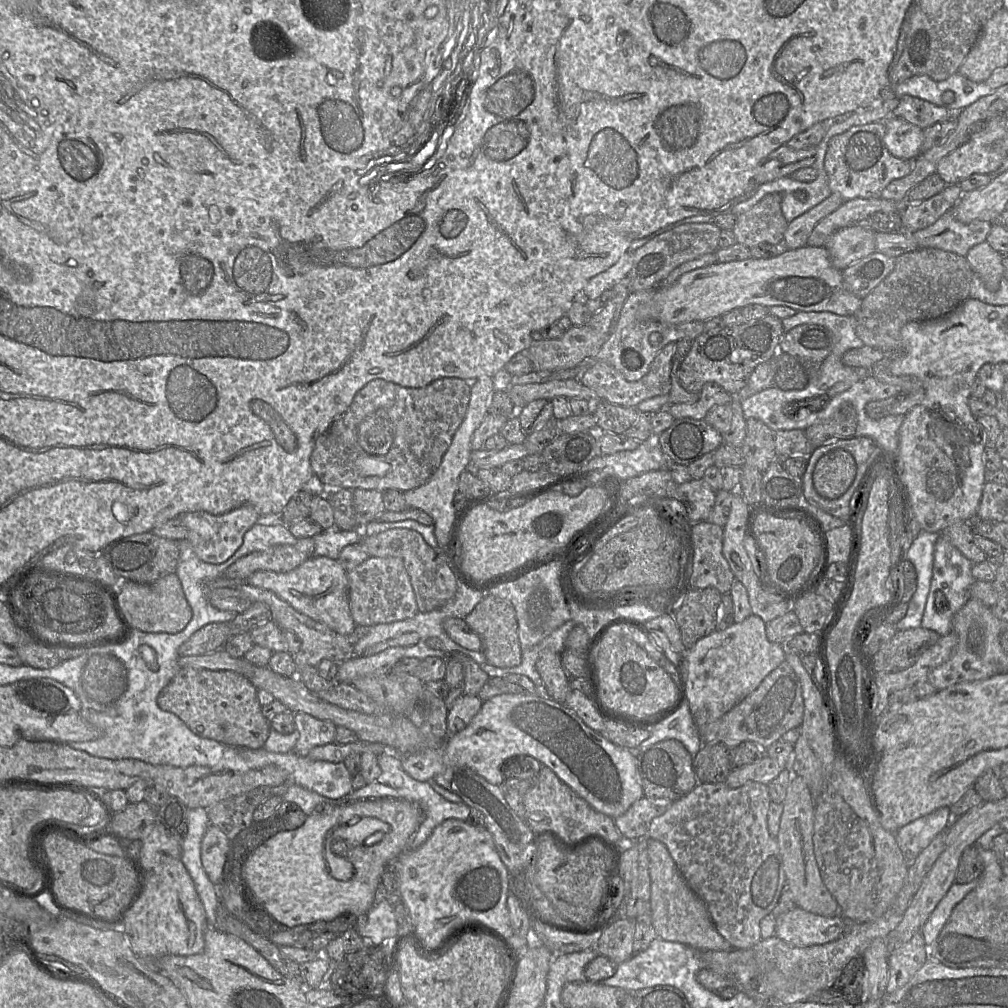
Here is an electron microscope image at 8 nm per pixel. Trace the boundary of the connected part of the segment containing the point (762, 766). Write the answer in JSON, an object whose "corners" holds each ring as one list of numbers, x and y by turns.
{"corners":[[765,755,755,763,732,769,724,783,729,788,738,788,749,782,768,785,781,771,778,763]]}

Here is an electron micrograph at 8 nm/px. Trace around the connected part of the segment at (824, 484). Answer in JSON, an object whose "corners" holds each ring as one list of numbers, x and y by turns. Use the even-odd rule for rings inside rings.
{"corners":[[834,449,824,454,813,471,817,493,829,500,840,498,856,477,856,462,846,450]]}

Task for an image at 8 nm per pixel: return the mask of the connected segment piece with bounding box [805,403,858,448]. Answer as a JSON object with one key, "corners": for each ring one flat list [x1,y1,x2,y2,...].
{"corners":[[844,403,831,417,805,429,805,434,813,448,818,448,839,439,854,437,857,423,855,407]]}

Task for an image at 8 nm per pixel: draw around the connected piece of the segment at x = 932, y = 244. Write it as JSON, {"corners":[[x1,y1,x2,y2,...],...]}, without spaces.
{"corners":[[948,211,930,226,914,232,913,238,919,248,938,248,966,257,970,248,986,241,992,225,983,220,963,223]]}

